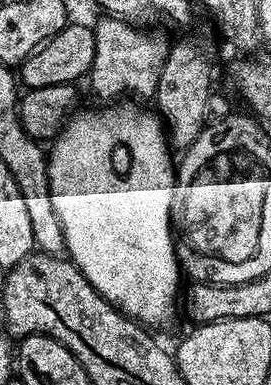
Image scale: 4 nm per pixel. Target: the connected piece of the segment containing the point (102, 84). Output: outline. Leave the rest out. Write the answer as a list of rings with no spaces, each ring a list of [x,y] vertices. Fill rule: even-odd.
[[[102,18],[106,20],[102,20],[99,22],[99,24],[95,23],[93,25],[94,29],[94,37],[96,38],[96,58],[92,62],[92,66],[90,67],[89,73],[88,73],[88,81],[90,80],[90,88],[92,91],[95,92],[96,95],[99,96],[100,99],[106,100],[102,102],[114,102],[117,101],[119,98],[125,97],[122,96],[125,94],[125,92],[131,92],[134,96],[148,96],[148,98],[153,97],[155,95],[155,92],[157,90],[157,83],[160,81],[160,74],[162,67],[165,64],[166,56],[170,52],[171,47],[171,41],[166,41],[164,37],[157,36],[154,32],[146,32],[150,30],[143,30],[141,27],[127,24],[124,20],[115,20],[113,18]]]

